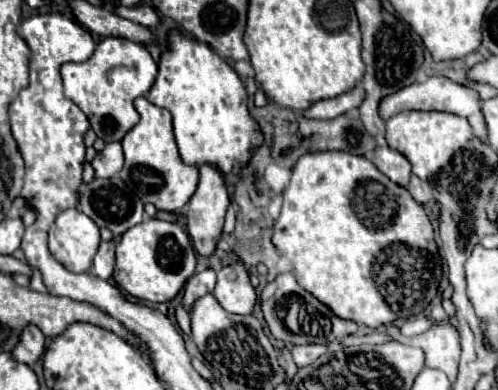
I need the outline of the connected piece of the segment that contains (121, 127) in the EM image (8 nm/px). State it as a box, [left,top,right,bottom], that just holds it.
[62,37,158,143]

